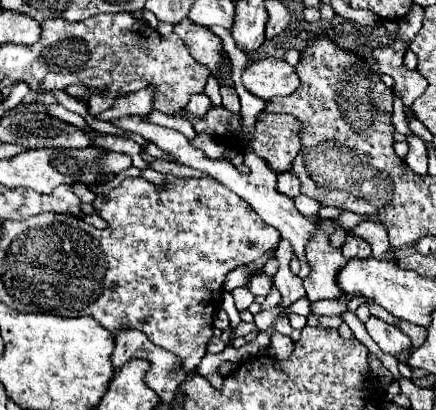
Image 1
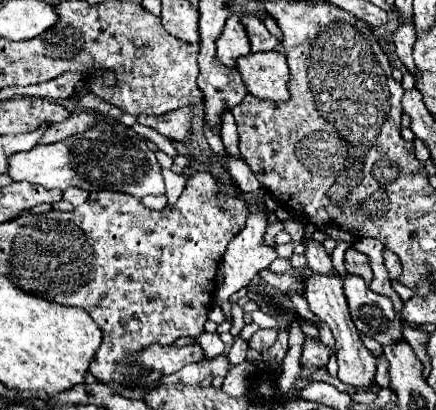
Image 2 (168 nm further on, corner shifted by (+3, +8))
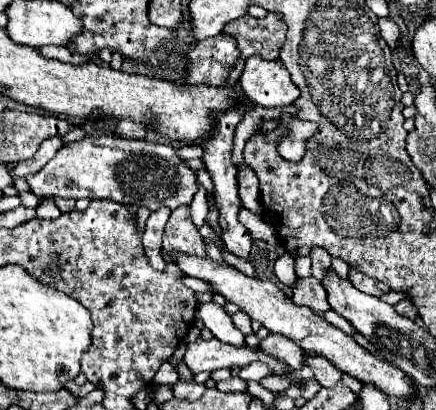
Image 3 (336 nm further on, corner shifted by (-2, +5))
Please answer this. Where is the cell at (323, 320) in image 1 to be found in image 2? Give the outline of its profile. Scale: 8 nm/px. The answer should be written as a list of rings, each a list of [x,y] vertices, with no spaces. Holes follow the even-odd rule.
[[[309,276],[307,278],[307,302],[311,312],[323,320],[333,336],[335,336],[335,348],[337,348],[337,362],[339,362],[339,372],[337,378],[347,384],[347,386],[357,386],[357,388],[369,388],[375,384],[375,368],[377,368],[377,358],[371,354],[371,350],[367,350],[361,342],[359,330],[355,328],[349,312],[347,312],[347,302],[343,300],[343,284],[339,284],[339,278],[335,276]]]

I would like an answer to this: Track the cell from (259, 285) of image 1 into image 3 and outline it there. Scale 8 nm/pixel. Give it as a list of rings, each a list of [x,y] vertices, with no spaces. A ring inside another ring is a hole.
[[[316,277],[296,279],[294,285],[290,287],[290,297],[296,305],[306,305],[308,309],[312,309],[318,315],[322,315],[328,309],[326,291]]]

